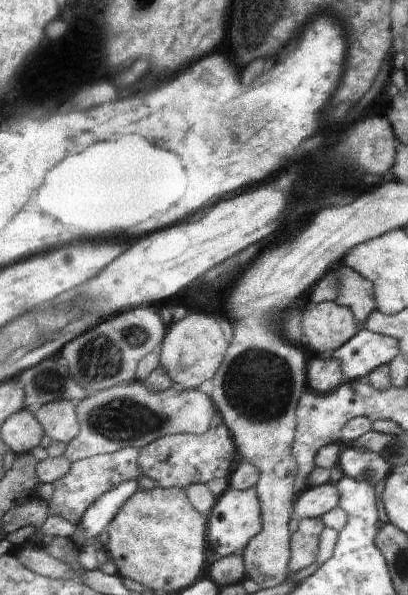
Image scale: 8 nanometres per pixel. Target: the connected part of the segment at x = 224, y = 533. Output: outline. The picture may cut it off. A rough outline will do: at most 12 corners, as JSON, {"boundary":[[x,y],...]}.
{"boundary":[[229,487],[209,513],[208,542],[237,554],[263,527],[256,488]]}

